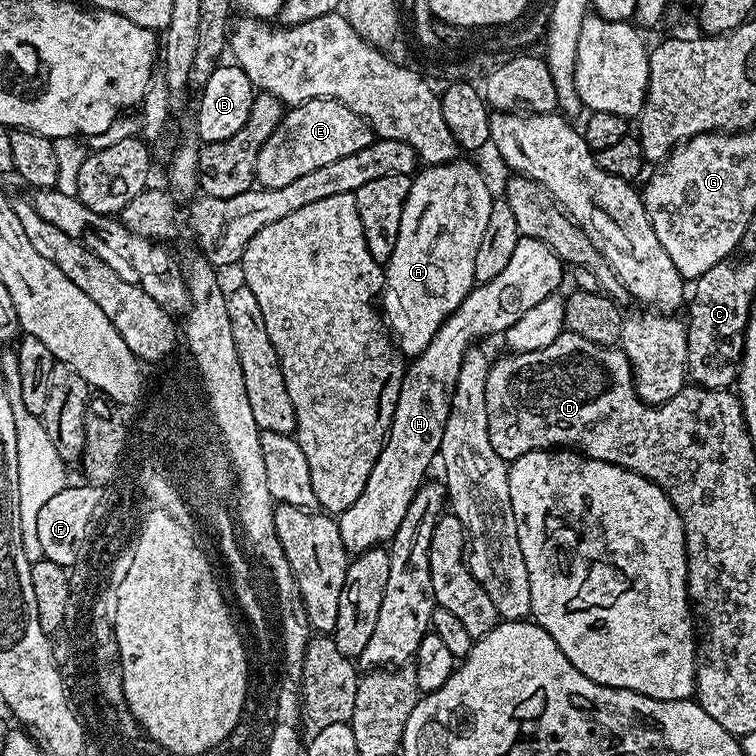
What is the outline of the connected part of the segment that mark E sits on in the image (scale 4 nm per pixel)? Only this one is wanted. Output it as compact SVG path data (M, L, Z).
M311 100L289 107L274 134L258 150L255 183L262 188L281 188L322 166L330 166L330 162L338 162L338 158L366 150L373 139L372 127L337 100Z

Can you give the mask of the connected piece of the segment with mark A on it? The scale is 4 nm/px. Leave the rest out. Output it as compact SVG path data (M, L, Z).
M463 158L447 164L424 166L412 176L410 194L402 206L402 222L398 226L398 238L394 242L394 254L390 254L384 269L382 289L382 320L394 337L394 344L405 357L415 358L426 350L430 338L438 334L440 324L465 300L476 284L474 258L490 219L494 193L488 189L484 176Z

